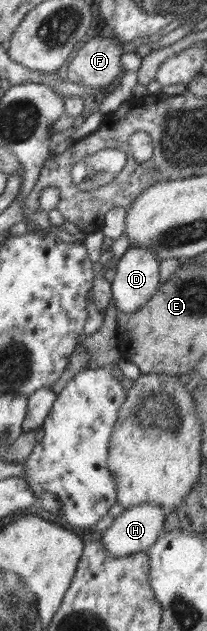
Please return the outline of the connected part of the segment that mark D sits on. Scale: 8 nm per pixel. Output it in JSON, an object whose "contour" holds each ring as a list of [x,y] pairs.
{"contour":[[[129,247],[117,263],[111,283],[118,314],[133,314],[157,292],[160,281],[158,257],[148,249]]]}

